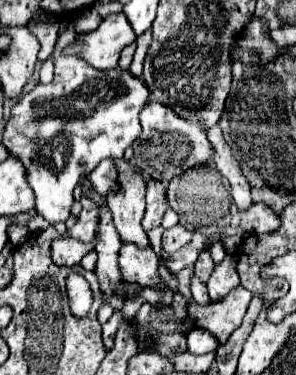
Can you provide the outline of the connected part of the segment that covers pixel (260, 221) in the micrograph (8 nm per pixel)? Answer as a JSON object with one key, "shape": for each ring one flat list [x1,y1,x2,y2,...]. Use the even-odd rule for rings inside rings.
{"shape":[[204,163,202,167,192,167,192,169,184,171,182,175,174,177,168,183,166,197,168,197,168,205,180,215,180,225,184,225,188,231,198,231,198,233,206,235,206,239,208,239,206,251,202,251,202,255,198,255,196,265,194,265,196,275,200,277,202,283,206,283,214,271,214,261,208,253,208,247,214,245,214,241,218,241,224,233,242,233,242,237,246,237,250,233,272,233,280,227,280,217,266,205,252,205,250,211,246,211,246,213,238,211,234,205,234,199,230,195,230,183,218,173,214,163]]}

